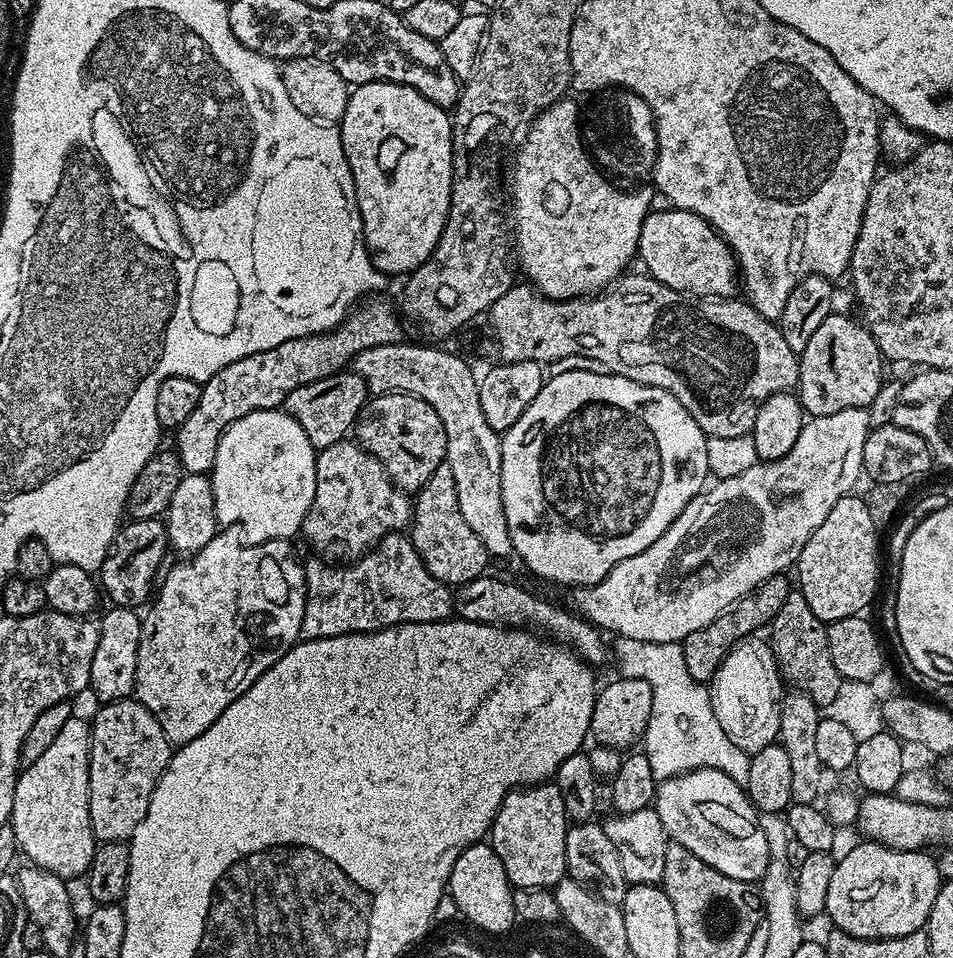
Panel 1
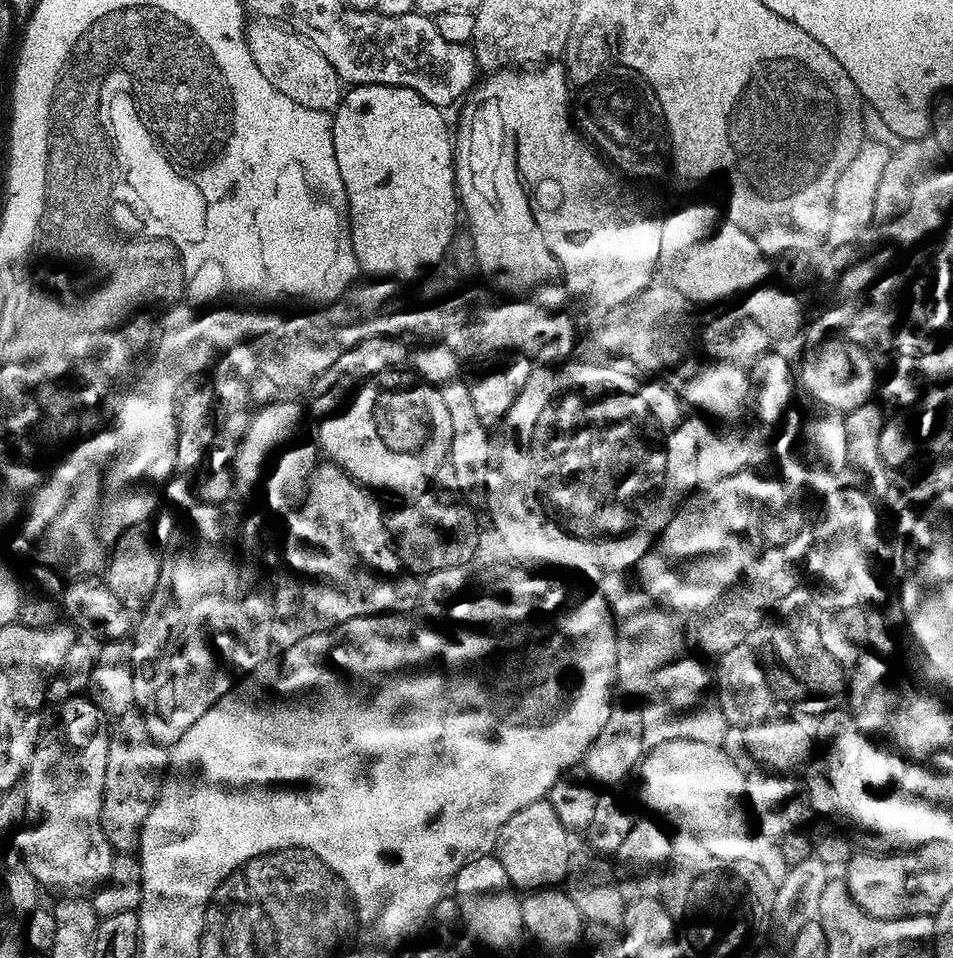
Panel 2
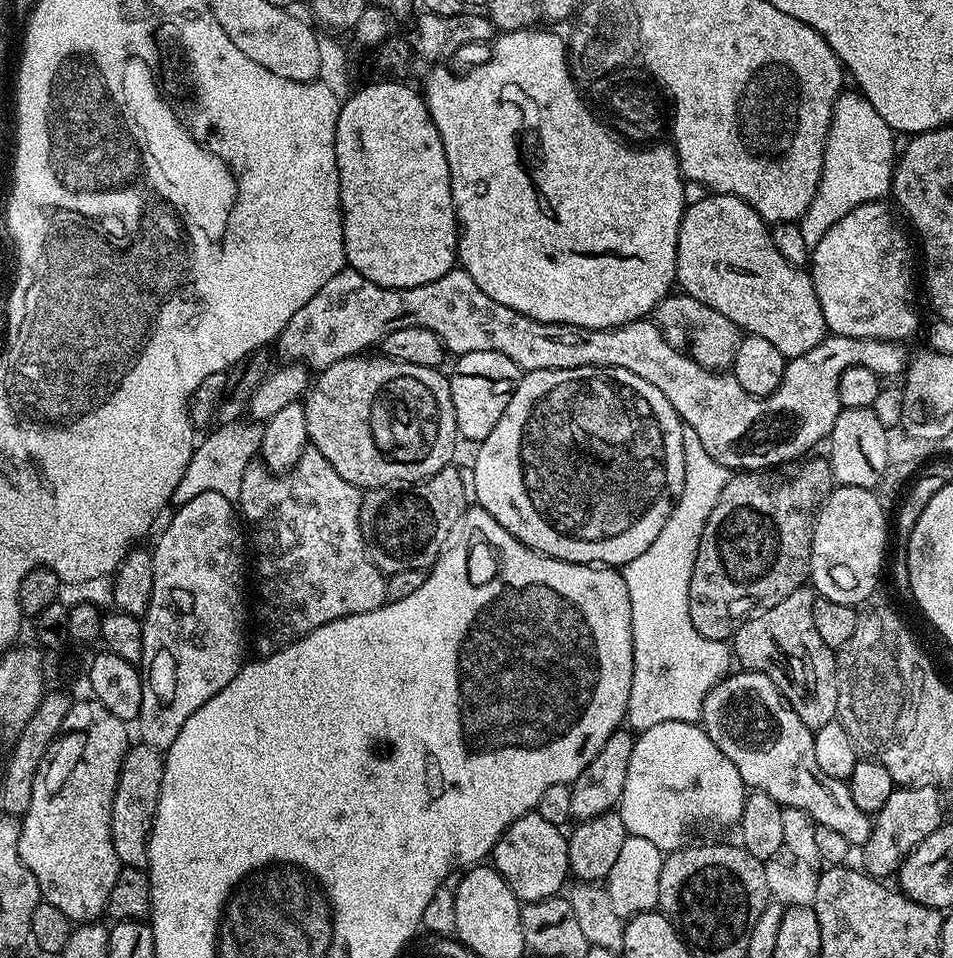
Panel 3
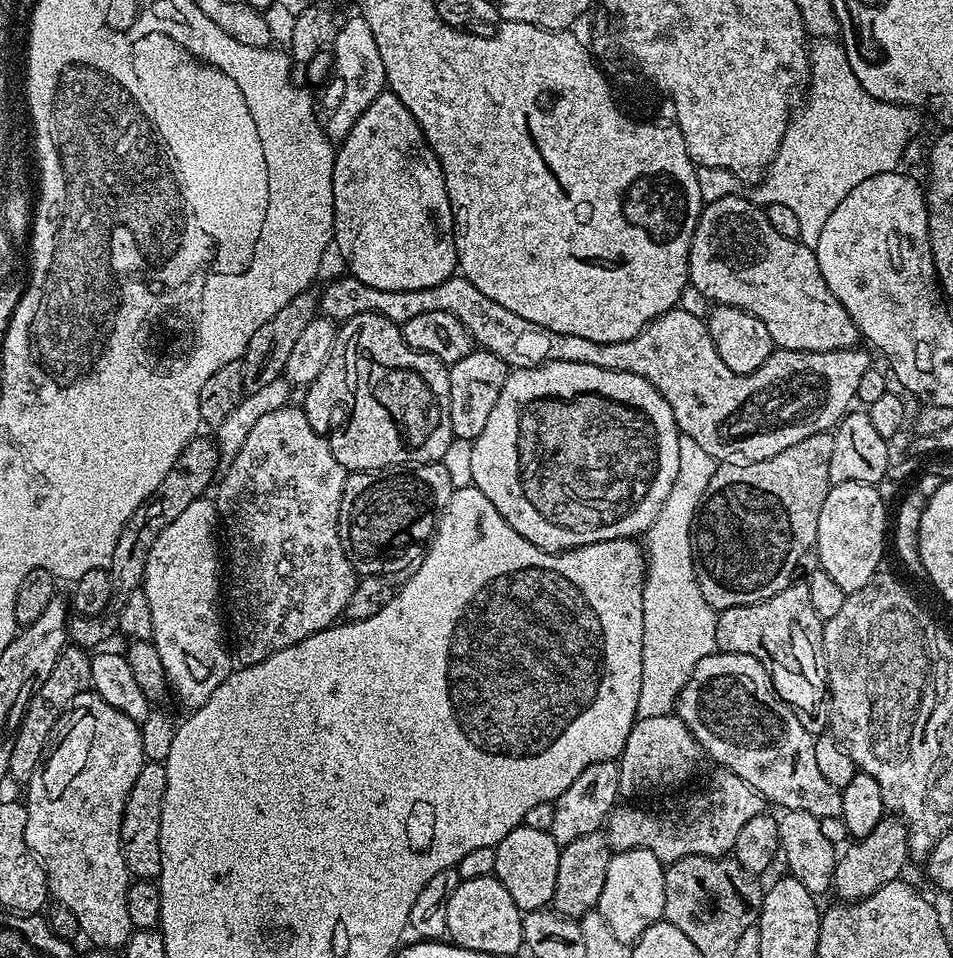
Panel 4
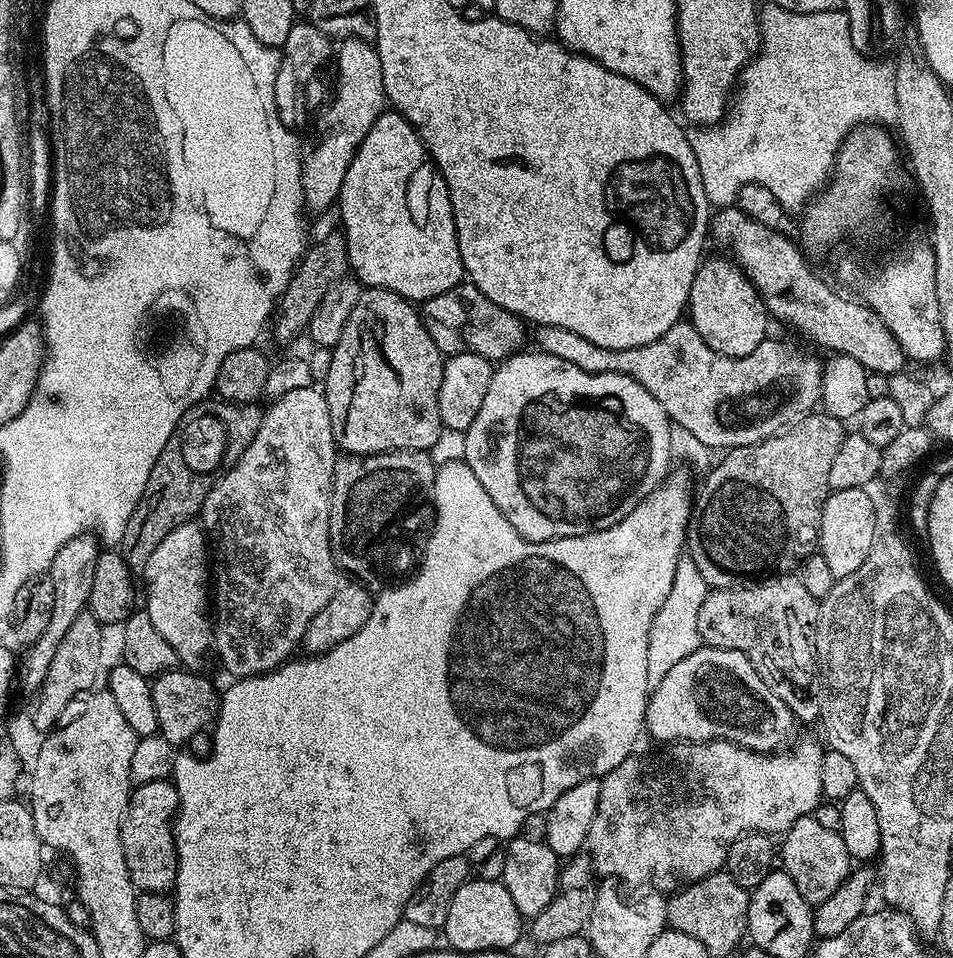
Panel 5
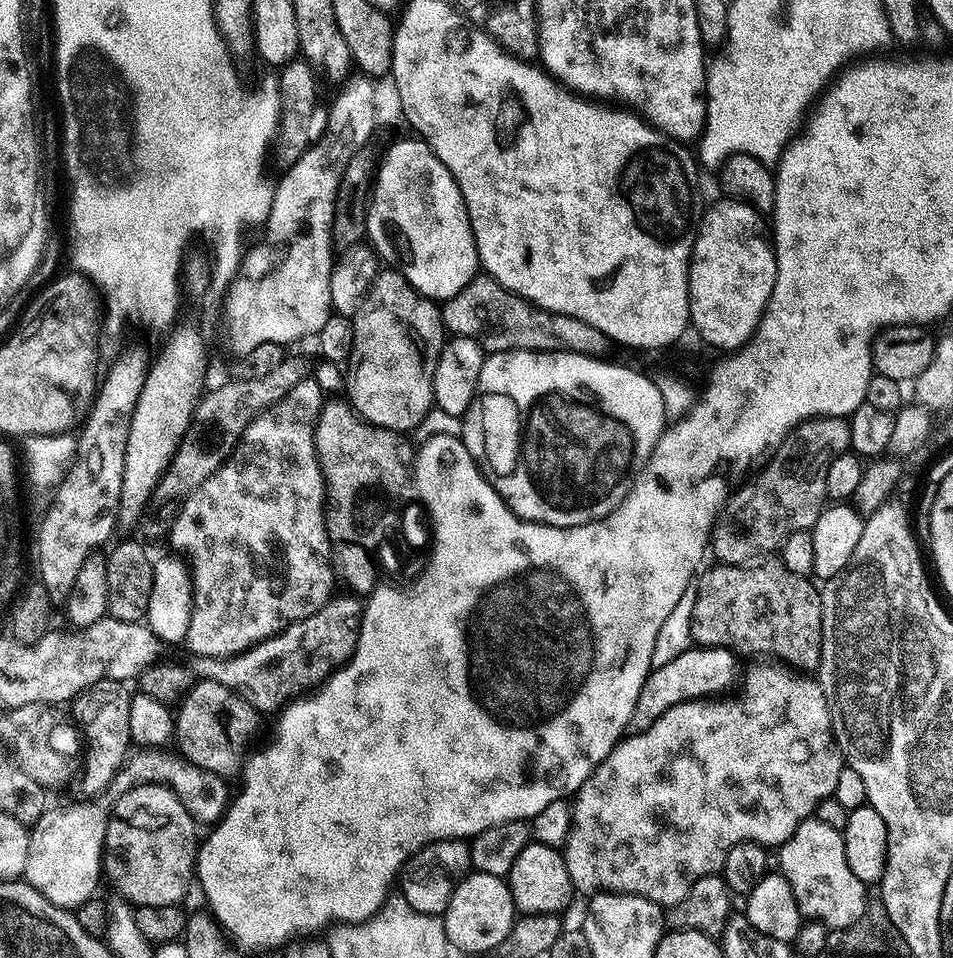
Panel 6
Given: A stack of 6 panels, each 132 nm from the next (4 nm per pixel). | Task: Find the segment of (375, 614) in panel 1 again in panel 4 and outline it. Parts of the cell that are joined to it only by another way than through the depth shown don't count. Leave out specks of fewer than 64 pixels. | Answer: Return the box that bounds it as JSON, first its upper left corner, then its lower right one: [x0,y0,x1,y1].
[214,406,358,665]

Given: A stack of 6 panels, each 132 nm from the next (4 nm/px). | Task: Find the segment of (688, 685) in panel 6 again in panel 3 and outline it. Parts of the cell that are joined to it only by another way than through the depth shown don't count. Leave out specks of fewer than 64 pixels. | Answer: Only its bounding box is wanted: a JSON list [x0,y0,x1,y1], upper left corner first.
[700,670,872,846]

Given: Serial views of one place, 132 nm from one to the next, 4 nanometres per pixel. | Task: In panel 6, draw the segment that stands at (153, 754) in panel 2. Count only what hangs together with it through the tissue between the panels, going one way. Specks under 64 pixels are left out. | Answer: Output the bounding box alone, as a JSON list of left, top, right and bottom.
[103,784,198,908]

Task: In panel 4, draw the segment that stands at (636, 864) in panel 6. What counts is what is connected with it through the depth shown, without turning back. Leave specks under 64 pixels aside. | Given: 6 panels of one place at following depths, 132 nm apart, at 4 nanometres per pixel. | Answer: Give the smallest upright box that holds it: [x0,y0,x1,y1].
[606,770,766,865]

